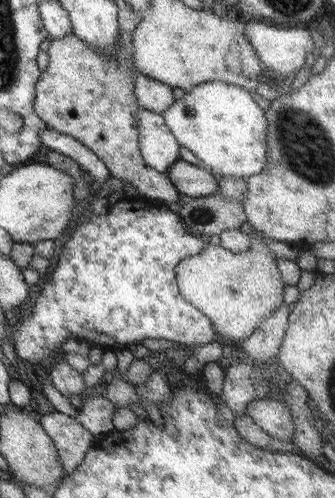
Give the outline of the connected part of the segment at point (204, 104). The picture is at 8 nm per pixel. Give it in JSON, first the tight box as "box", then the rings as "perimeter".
{"box":[162,81,267,178],"perimeter":[[[210,81],[203,82],[198,86],[195,86],[189,92],[186,92],[184,97],[181,99],[176,99],[174,104],[170,106],[166,112],[163,112],[162,116],[165,118],[165,123],[168,125],[168,128],[173,132],[173,136],[176,138],[177,142],[191,150],[193,154],[196,155],[196,158],[201,160],[201,165],[208,169],[210,172],[214,173],[218,177],[240,177],[240,178],[252,178],[254,175],[260,174],[267,165],[267,143],[266,143],[266,116],[264,116],[264,110],[252,99],[250,91],[247,89],[240,88],[240,85],[232,83],[228,84],[227,82],[222,81]]]}

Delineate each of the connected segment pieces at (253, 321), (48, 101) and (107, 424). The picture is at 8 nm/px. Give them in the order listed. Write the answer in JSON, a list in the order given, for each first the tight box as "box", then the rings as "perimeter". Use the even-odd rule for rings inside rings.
[{"box":[175,231,286,341],"perimeter":[[[260,231],[248,235],[250,246],[245,251],[233,253],[222,245],[208,243],[200,254],[182,259],[175,268],[181,295],[186,302],[191,302],[209,318],[213,328],[226,341],[248,339],[273,310],[285,303],[283,298],[286,284],[277,265],[277,256],[268,248],[264,235]]]},{"box":[33,30,179,206],"perimeter":[[[120,30],[120,37],[121,41],[113,55],[97,51],[93,46],[81,41],[74,33],[53,39],[47,51],[49,65],[37,82],[33,107],[40,120],[44,121],[46,129],[59,131],[60,134],[68,134],[87,146],[108,167],[110,176],[118,178],[120,181],[131,182],[145,199],[157,199],[168,206],[178,200],[179,192],[174,188],[167,175],[150,168],[142,158],[137,119],[139,102],[134,92],[135,86],[132,83],[128,67],[128,60],[133,62],[132,34]]]},{"box":[75,397,118,438],"perimeter":[[[84,397],[82,408],[78,409],[75,419],[84,427],[84,430],[88,430],[98,438],[102,434],[115,432],[112,415],[116,410],[118,405],[114,405],[106,398]]]}]

